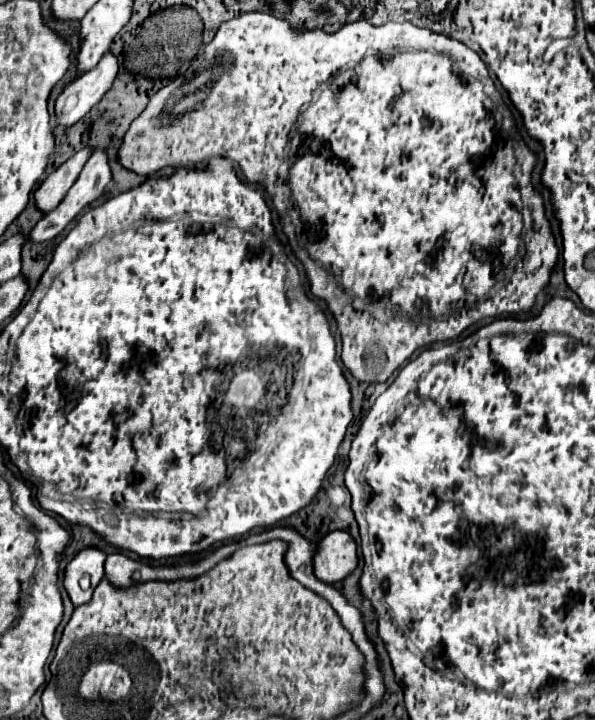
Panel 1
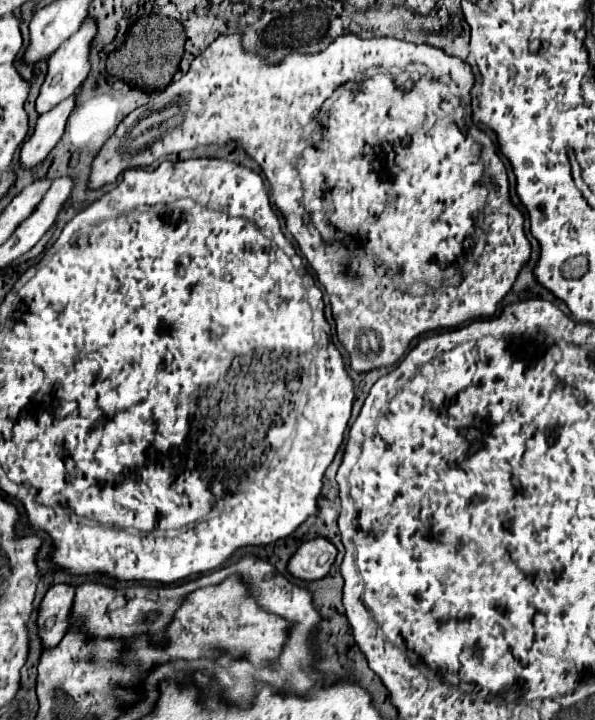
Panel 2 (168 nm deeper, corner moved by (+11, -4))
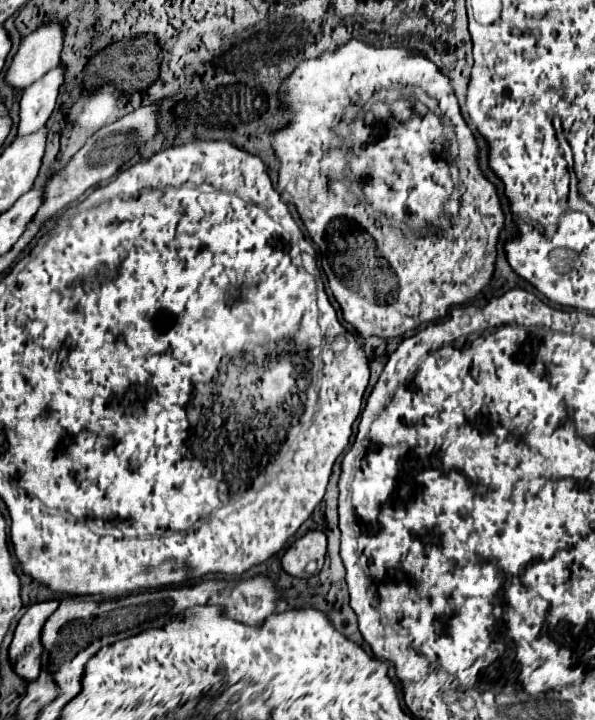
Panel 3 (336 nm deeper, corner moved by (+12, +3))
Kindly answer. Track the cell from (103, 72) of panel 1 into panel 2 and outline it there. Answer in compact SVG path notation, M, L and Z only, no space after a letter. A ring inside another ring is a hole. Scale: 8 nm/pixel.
M69 96L67 100L57 104L57 108L53 108L51 112L39 116L33 136L27 142L23 142L23 146L21 146L21 152L19 152L21 168L31 170L47 158L47 154L61 140L73 106L75 106L75 96Z

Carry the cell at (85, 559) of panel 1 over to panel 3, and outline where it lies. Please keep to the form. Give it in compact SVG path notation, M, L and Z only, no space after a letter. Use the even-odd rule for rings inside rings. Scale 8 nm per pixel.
M60 599L34 603L28 607L14 631L14 639L10 643L10 661L14 663L16 673L28 681L36 679L40 673L40 657L44 653L40 633L46 619L58 609L58 605Z

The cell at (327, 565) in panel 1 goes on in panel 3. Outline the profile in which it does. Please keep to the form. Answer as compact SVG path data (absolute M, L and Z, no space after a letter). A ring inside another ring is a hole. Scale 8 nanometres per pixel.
M308 531L296 539L282 557L282 567L288 575L308 579L320 573L326 557L326 535L322 531Z

